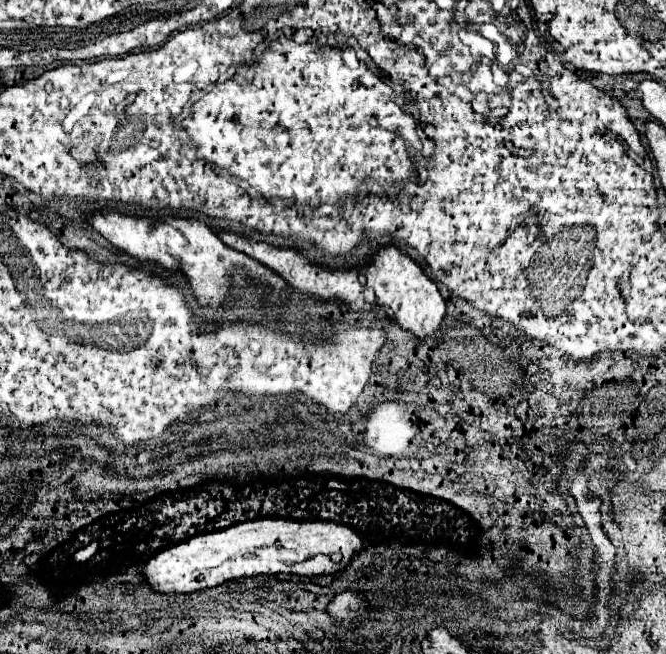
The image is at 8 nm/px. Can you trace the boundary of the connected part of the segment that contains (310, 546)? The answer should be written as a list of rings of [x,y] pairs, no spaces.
[[[253,519],[231,525],[221,531],[201,533],[185,543],[165,549],[145,567],[145,581],[159,593],[191,593],[217,587],[237,577],[257,575],[325,575],[347,567],[355,551],[361,549],[361,537],[339,523],[315,521],[297,523],[287,519]]]

